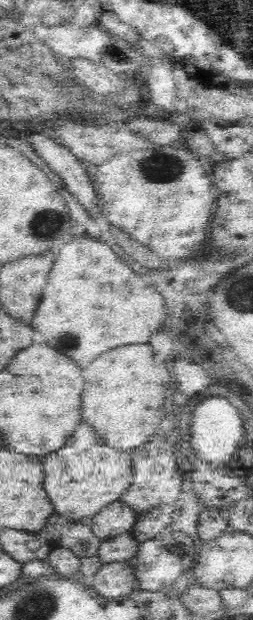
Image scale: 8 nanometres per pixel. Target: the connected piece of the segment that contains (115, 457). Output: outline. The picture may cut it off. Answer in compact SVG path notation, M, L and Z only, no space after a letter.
M88 423L78 425L62 449L44 455L42 469L44 489L50 501L54 503L56 511L68 519L96 516L104 507L118 501L124 489L128 489L132 483L130 453L104 443L104 439L98 437L98 433Z

